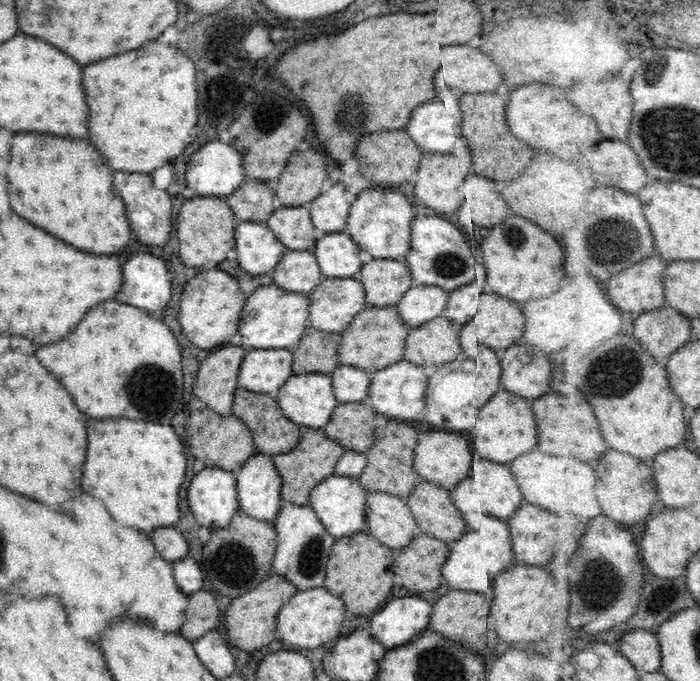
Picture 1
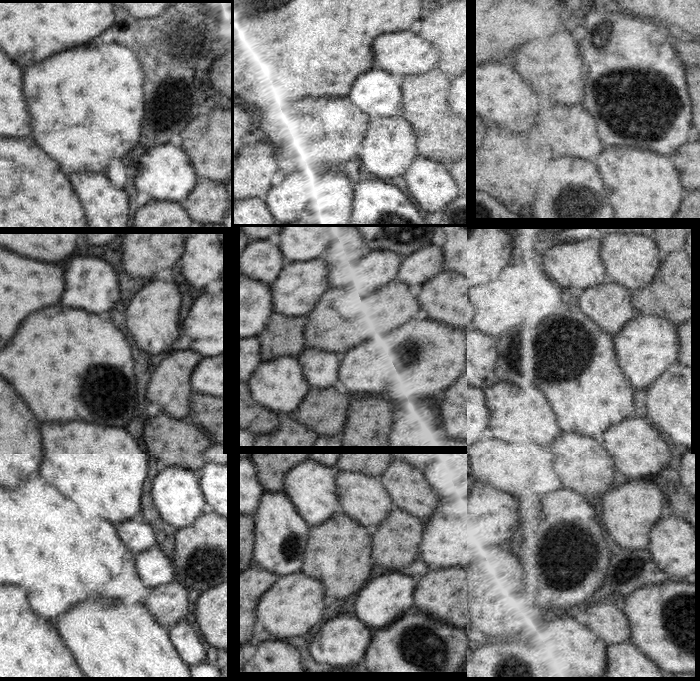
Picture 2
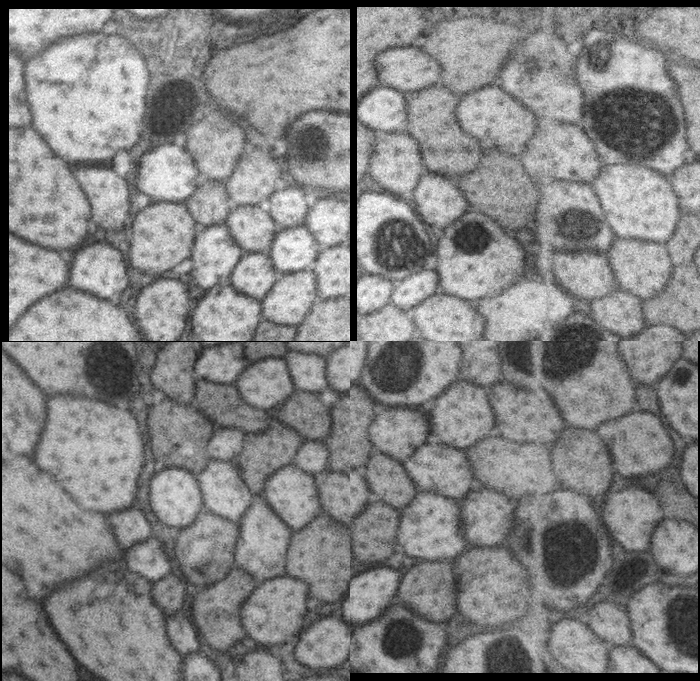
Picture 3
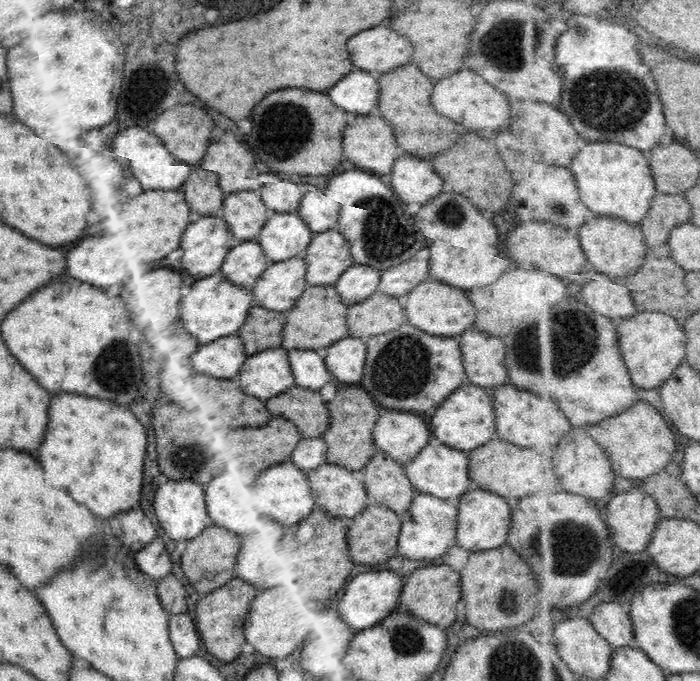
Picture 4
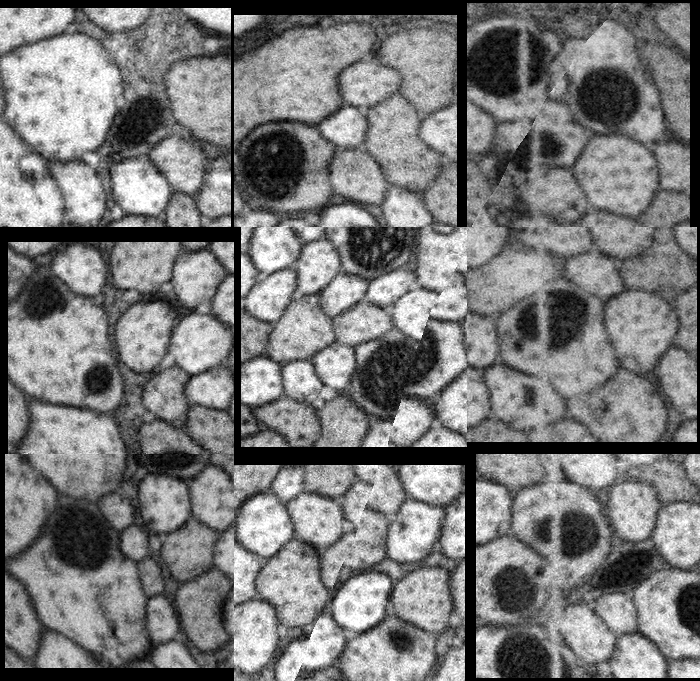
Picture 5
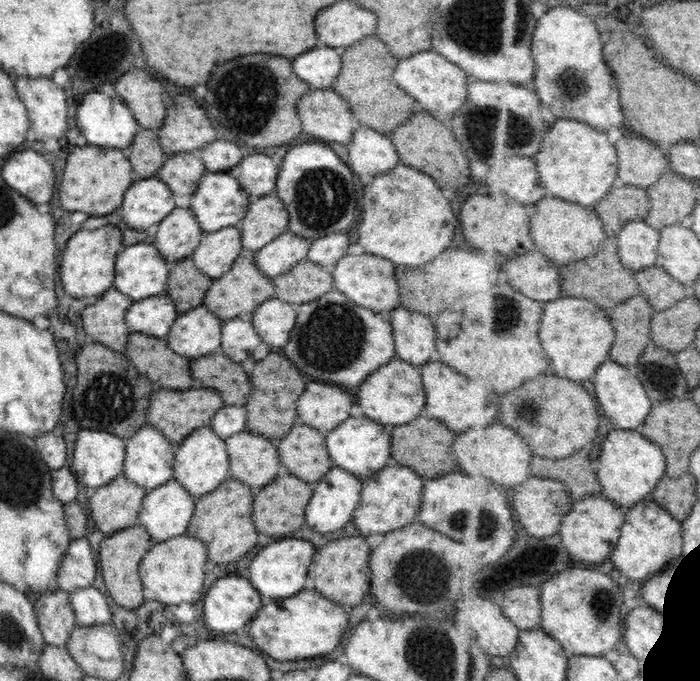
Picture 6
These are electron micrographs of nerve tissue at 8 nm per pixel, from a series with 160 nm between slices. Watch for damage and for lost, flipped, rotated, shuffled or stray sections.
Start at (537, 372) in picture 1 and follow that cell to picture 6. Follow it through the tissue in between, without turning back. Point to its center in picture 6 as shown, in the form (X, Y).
(414, 338)

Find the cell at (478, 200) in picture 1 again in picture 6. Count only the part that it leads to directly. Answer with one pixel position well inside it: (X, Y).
(369, 153)

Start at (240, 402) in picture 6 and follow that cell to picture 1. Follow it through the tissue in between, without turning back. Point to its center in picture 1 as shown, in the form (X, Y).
(350, 425)

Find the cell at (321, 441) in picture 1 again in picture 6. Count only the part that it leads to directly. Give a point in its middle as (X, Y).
(176, 415)

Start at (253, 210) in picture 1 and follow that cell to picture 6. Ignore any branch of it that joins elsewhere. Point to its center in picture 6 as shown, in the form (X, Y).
(145, 158)

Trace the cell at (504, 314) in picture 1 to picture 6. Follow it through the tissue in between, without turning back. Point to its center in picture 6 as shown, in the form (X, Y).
(367, 282)

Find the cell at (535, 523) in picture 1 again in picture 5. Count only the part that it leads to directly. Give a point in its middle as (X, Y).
(482, 510)

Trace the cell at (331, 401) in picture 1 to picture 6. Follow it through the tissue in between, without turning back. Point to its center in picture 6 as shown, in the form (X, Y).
(195, 333)

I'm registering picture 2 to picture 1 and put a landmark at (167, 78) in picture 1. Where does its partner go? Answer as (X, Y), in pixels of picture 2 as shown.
(117, 83)

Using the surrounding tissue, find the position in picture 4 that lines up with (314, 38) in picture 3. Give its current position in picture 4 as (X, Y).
(293, 20)

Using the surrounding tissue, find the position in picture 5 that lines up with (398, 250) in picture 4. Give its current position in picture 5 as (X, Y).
(393, 259)

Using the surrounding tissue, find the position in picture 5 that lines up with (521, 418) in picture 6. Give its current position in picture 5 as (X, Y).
(584, 413)

